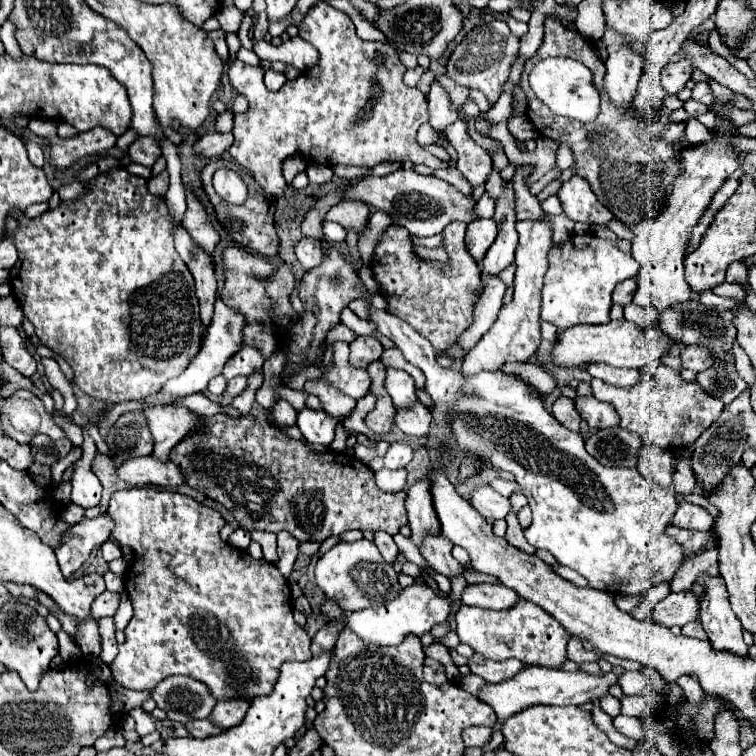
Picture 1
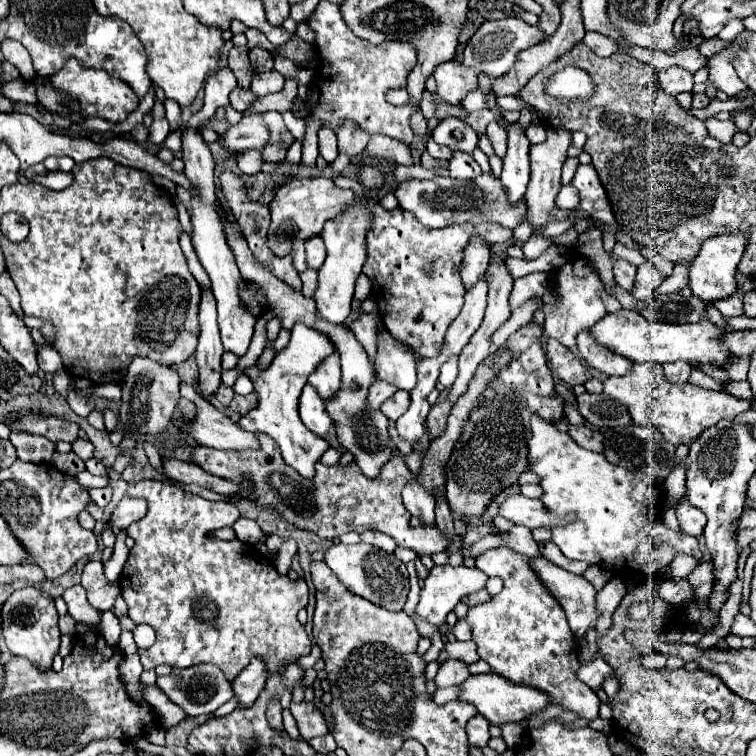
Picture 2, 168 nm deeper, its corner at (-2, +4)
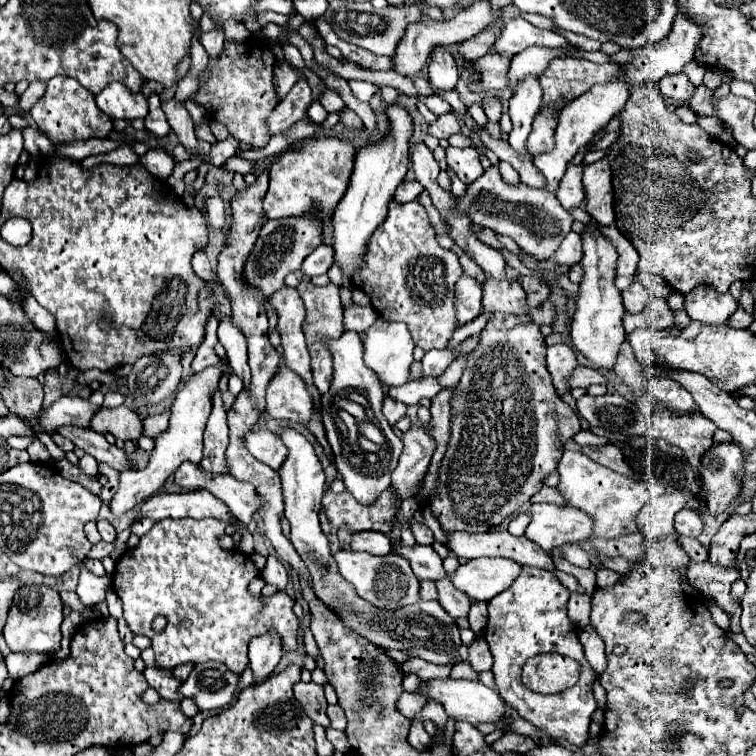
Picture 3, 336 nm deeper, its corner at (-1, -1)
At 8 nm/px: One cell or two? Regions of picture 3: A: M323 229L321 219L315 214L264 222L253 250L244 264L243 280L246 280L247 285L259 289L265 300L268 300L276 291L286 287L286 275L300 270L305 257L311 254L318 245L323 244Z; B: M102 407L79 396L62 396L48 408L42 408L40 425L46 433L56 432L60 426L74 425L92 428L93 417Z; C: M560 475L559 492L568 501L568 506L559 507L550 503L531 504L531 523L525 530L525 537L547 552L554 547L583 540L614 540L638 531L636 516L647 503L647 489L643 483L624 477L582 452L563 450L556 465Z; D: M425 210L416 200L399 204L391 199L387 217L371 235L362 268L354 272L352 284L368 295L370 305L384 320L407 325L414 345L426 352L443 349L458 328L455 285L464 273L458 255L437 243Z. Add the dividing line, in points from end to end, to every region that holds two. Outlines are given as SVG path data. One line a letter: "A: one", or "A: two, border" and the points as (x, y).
A: one
B: one
C: two, border (568, 506), (581, 508), (591, 518), (593, 522), (592, 538)
D: one

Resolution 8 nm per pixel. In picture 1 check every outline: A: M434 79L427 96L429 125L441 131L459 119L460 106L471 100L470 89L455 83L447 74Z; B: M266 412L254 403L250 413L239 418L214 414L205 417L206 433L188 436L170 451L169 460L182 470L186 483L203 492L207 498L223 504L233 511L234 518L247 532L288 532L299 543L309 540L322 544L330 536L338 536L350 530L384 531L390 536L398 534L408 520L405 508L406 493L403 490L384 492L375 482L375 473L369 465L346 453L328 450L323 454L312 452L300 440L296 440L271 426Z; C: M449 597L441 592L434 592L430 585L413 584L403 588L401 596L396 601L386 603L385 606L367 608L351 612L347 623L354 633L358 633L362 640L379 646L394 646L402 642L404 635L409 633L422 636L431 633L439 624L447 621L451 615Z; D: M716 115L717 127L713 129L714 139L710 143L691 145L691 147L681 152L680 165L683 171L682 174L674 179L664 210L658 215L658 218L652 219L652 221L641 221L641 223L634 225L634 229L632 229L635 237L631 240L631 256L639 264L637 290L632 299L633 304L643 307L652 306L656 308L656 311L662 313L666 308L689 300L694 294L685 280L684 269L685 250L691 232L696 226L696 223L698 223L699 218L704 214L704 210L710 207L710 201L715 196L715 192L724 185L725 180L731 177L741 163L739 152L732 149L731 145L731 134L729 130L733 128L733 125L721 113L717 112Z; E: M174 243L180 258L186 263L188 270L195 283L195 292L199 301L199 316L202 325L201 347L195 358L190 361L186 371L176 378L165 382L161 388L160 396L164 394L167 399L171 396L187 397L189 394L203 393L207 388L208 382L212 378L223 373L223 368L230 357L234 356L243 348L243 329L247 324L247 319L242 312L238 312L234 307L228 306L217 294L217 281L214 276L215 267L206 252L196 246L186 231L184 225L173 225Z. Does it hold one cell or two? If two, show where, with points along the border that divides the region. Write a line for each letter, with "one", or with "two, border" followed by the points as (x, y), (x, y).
A: two, border (434, 81), (437, 81), (445, 89), (451, 101), (459, 107)
B: one
C: one
D: one
E: two, border (217, 295), (213, 305), (211, 322), (206, 328), (203, 337)

